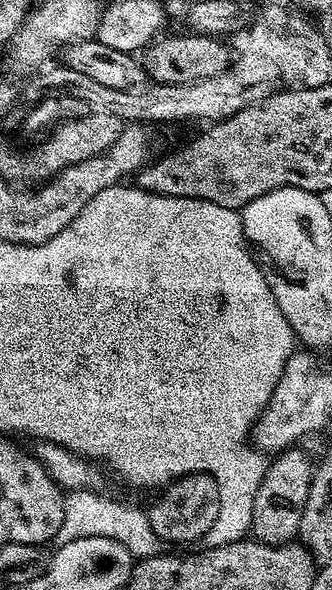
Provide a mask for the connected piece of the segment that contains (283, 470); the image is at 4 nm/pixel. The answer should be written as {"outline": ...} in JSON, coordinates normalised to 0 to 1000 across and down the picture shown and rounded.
{"outline":[[[867,759],[813,781],[789,820],[762,841],[750,895],[759,910],[786,922],[846,924],[873,920],[895,908],[949,795],[943,781],[904,759]]]}

